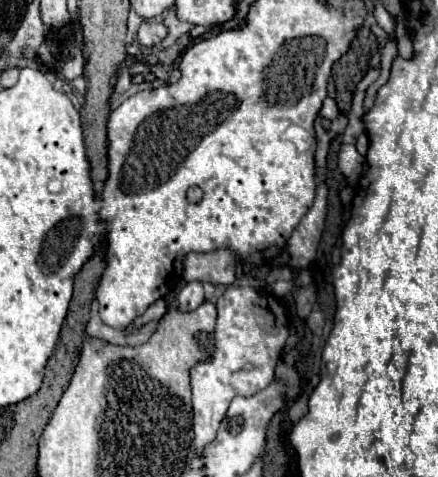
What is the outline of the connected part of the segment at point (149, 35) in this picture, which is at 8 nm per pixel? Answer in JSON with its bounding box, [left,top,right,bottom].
[138,22,166,46]

